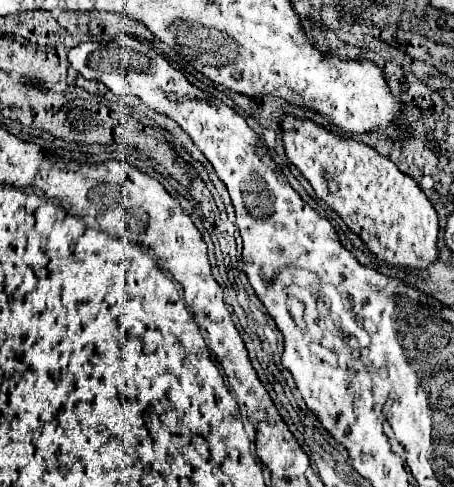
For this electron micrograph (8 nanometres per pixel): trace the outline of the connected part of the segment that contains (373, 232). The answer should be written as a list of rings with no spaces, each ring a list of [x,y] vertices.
[[[292,116],[284,118],[284,148],[288,160],[306,176],[316,196],[326,202],[344,220],[348,230],[358,234],[366,248],[380,260],[394,266],[408,266],[414,270],[426,270],[438,260],[438,214],[428,202],[426,194],[418,188],[414,178],[402,174],[388,158],[380,156],[374,148],[360,144],[352,138],[340,138],[310,120],[298,120]]]

